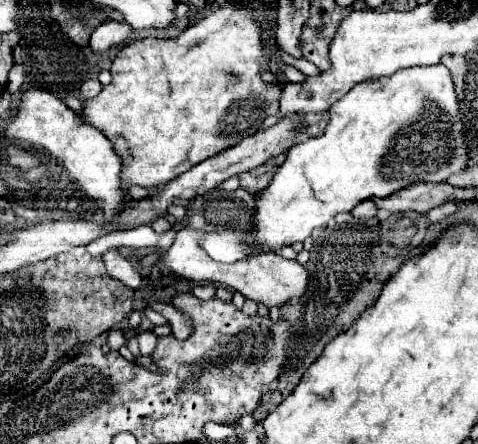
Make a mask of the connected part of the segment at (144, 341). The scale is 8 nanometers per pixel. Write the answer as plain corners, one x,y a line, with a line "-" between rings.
139,331
137,340
141,351
141,356
152,354
157,343
156,335
151,331

